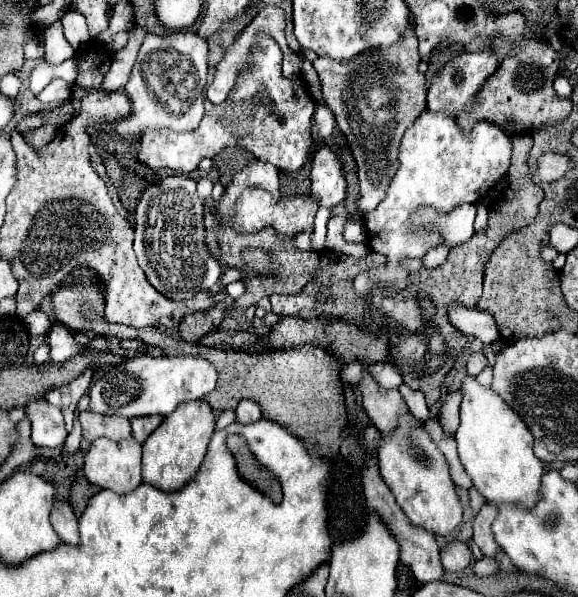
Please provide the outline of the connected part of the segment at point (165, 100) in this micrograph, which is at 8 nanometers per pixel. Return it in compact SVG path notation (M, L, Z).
M174 31L168 35L148 33L138 59L132 67L130 79L124 87L132 111L128 117L98 125L98 131L116 131L122 137L138 137L144 129L174 129L174 131L192 131L200 125L204 117L204 87L208 73L208 45L194 31Z

